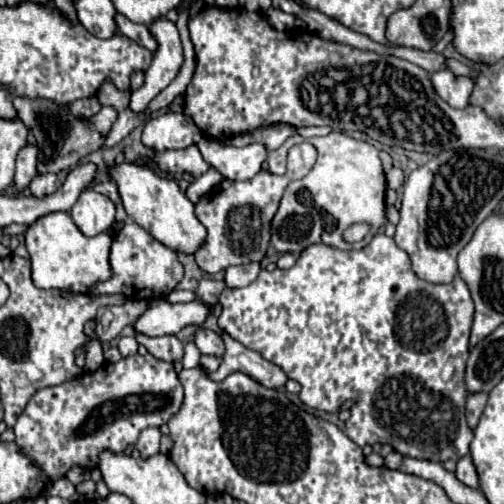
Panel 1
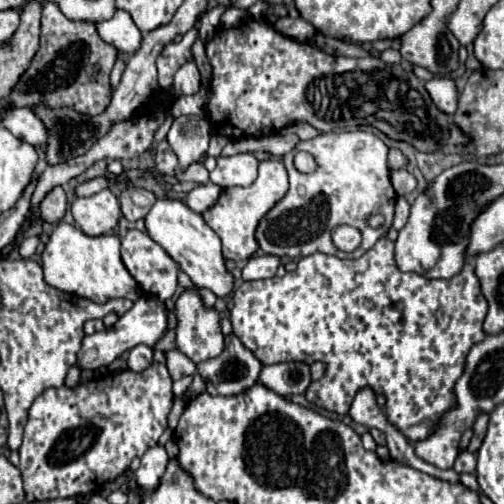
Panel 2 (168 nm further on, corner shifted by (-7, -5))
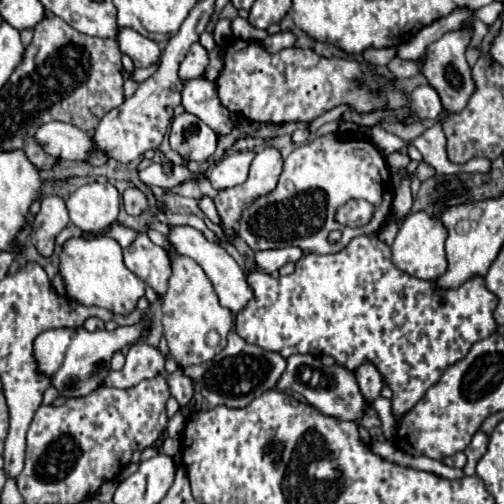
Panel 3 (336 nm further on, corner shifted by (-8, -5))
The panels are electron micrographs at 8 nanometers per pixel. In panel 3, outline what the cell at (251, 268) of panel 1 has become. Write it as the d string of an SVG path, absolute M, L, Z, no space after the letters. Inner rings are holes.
M292 246L292 248L280 248L280 250L262 250L262 252L256 252L254 260L256 264L260 266L262 272L270 274L270 272L276 272L278 268L282 268L284 264L288 262L298 262L302 258L302 250Z

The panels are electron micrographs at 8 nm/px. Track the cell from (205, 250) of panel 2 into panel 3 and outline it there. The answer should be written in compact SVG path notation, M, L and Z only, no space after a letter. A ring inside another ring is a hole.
M176 226L176 228L170 230L168 240L170 240L170 244L172 244L180 254L192 258L192 260L206 272L206 276L210 278L210 282L212 282L212 286L214 286L214 290L216 290L222 306L226 306L226 308L230 308L234 314L238 314L238 312L244 310L244 306L254 298L254 292L252 292L252 288L248 286L248 282L246 282L246 272L236 264L236 260L234 260L220 244L208 242L200 230L190 228L190 226Z

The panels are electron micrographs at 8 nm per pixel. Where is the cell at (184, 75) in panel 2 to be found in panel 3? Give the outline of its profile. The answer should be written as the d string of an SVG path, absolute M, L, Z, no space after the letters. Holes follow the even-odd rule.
M194 78L184 82L182 92L182 106L186 112L198 116L202 122L206 122L216 136L226 136L232 132L236 114L226 110L216 94L216 84L208 82L204 78Z

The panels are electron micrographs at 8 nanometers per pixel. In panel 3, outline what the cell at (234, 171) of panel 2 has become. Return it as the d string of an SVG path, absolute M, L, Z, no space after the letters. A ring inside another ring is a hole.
M234 152L224 156L208 174L212 188L226 190L242 184L248 178L248 164L252 162L252 152Z

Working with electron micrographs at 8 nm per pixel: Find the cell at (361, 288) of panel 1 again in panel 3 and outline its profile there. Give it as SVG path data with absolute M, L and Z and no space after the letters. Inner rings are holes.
M378 234L358 236L336 254L304 254L290 276L272 278L264 272L248 274L248 284L254 290L254 300L236 316L236 332L242 340L270 352L280 352L284 358L292 354L332 356L352 372L368 360L392 388L392 412L398 416L406 414L440 380L444 368L462 360L474 342L488 338L496 330L492 314L498 298L486 288L482 276L454 290L436 290L432 282L400 272L390 260L390 248Z

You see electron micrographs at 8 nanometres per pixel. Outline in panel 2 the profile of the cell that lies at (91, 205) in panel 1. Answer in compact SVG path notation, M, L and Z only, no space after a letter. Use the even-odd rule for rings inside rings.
M107 188L103 192L97 192L95 196L77 198L71 212L77 228L83 230L87 236L103 236L113 232L121 216L117 198Z

